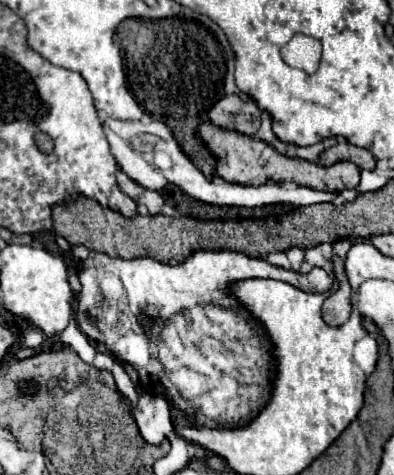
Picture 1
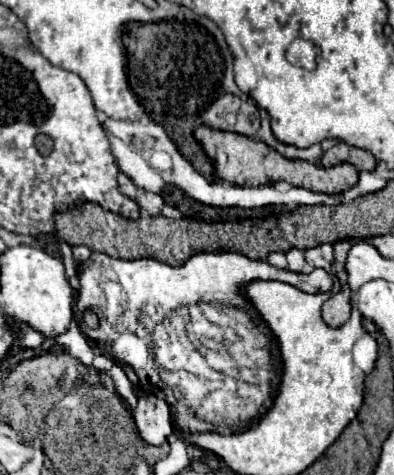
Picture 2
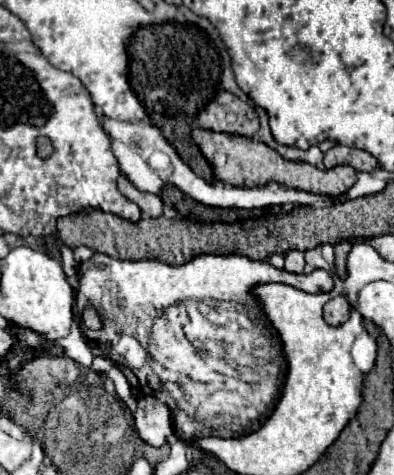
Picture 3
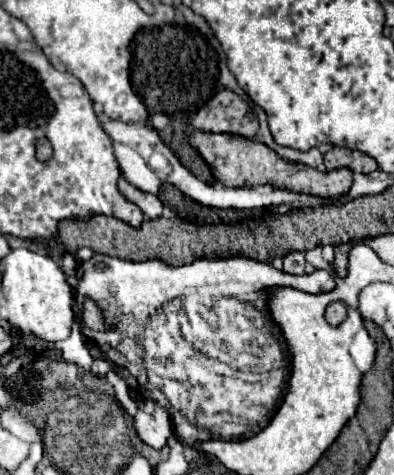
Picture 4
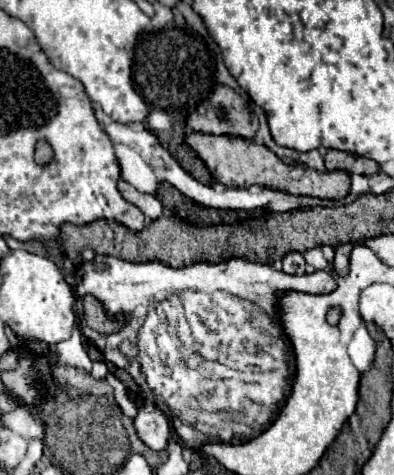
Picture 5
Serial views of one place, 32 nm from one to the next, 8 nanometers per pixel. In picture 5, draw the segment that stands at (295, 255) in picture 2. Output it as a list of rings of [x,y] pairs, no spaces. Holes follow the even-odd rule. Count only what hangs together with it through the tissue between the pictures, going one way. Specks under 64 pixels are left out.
[[[290,252],[282,258],[282,270],[286,274],[302,274],[304,266],[306,266],[306,262],[304,262],[304,256],[300,252]]]

